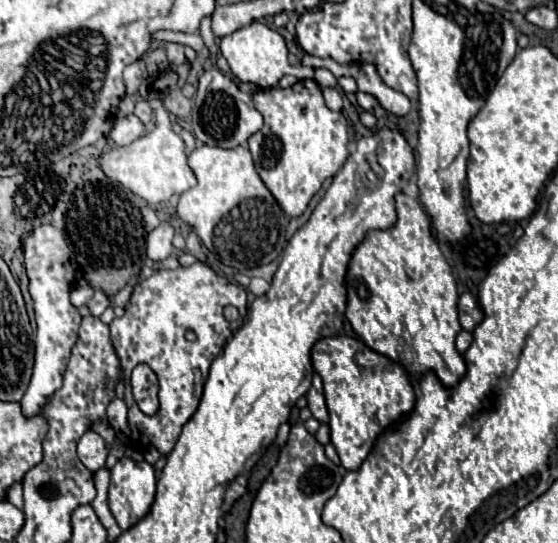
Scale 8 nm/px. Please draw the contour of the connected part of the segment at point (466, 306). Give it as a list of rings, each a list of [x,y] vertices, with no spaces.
[[[463,293],[459,297],[459,323],[465,331],[473,331],[473,327],[481,323],[481,305],[471,293]]]

